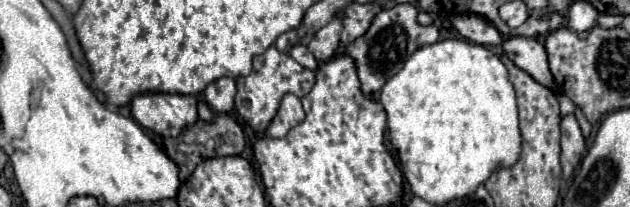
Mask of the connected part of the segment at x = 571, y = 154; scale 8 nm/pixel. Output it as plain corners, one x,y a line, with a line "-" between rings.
574,115
562,117
560,127
562,127
562,155
560,155
562,175
564,175
564,179
568,179
582,159
582,153
586,149
586,141
582,137
582,131
580,131

